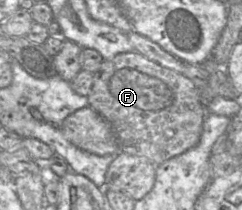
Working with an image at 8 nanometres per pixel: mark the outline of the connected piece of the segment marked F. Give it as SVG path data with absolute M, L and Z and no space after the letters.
M135 51L104 60L93 75L89 107L111 125L120 152L160 165L198 144L207 110L199 89L187 77Z

